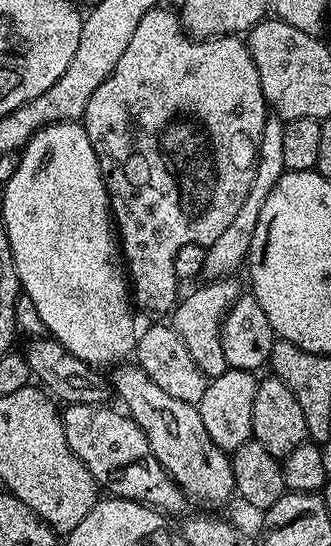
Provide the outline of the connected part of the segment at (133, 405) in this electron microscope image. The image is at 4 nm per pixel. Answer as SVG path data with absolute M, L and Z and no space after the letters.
M124 362L113 367L110 384L115 395L117 392L125 404L123 407L127 415L132 417L142 434L146 434L146 442L150 442L154 459L168 471L172 481L181 488L189 501L224 504L228 499L233 499L236 483L229 453L214 446L210 434L206 434L206 426L202 426L202 414L197 405L166 394L166 390L157 386L135 362Z

